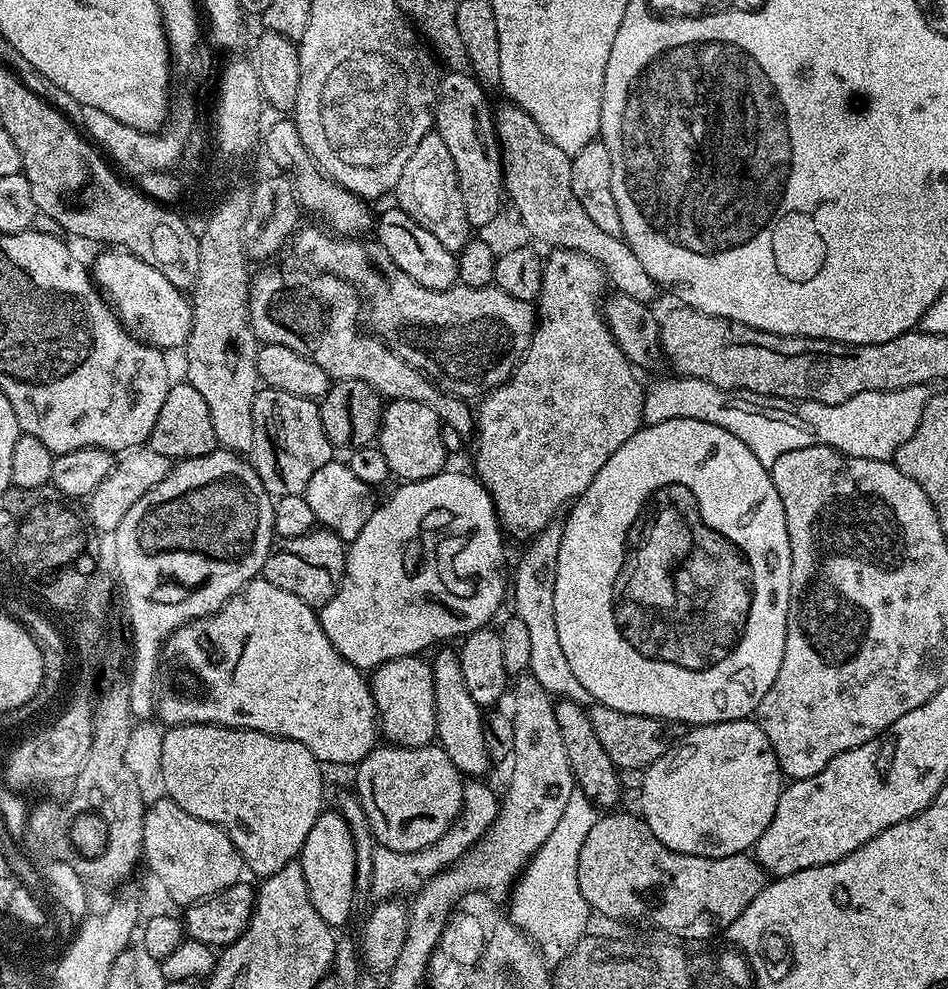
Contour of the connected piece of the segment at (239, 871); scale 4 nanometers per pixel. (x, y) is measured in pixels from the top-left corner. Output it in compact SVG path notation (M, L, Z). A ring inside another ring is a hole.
M159 798L144 810L143 863L156 875L164 892L176 904L187 906L241 883L246 869L234 842L218 826L186 814L182 806Z

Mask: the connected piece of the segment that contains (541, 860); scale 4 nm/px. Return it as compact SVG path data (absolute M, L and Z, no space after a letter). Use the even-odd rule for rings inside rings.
M573 790L570 802L562 809L562 818L558 818L558 826L529 858L510 892L512 923L533 940L549 966L560 964L589 931L590 909L586 898L582 898L582 890L578 890L578 854L582 854L582 842L586 842L586 834L590 834L597 815L596 804L584 792Z

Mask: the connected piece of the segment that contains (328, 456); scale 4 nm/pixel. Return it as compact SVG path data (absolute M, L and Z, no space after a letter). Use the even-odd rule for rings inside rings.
M261 387L254 398L254 446L250 463L262 486L273 498L302 496L310 478L334 458L334 449L326 430L322 430L320 405L298 394L286 394L281 388Z

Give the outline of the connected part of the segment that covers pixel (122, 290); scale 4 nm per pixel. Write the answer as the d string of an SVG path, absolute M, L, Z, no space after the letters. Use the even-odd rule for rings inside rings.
M104 250L96 261L91 261L90 271L96 287L106 297L126 331L161 350L180 350L188 343L192 329L189 297L176 288L174 282L169 282L164 272L123 250Z

